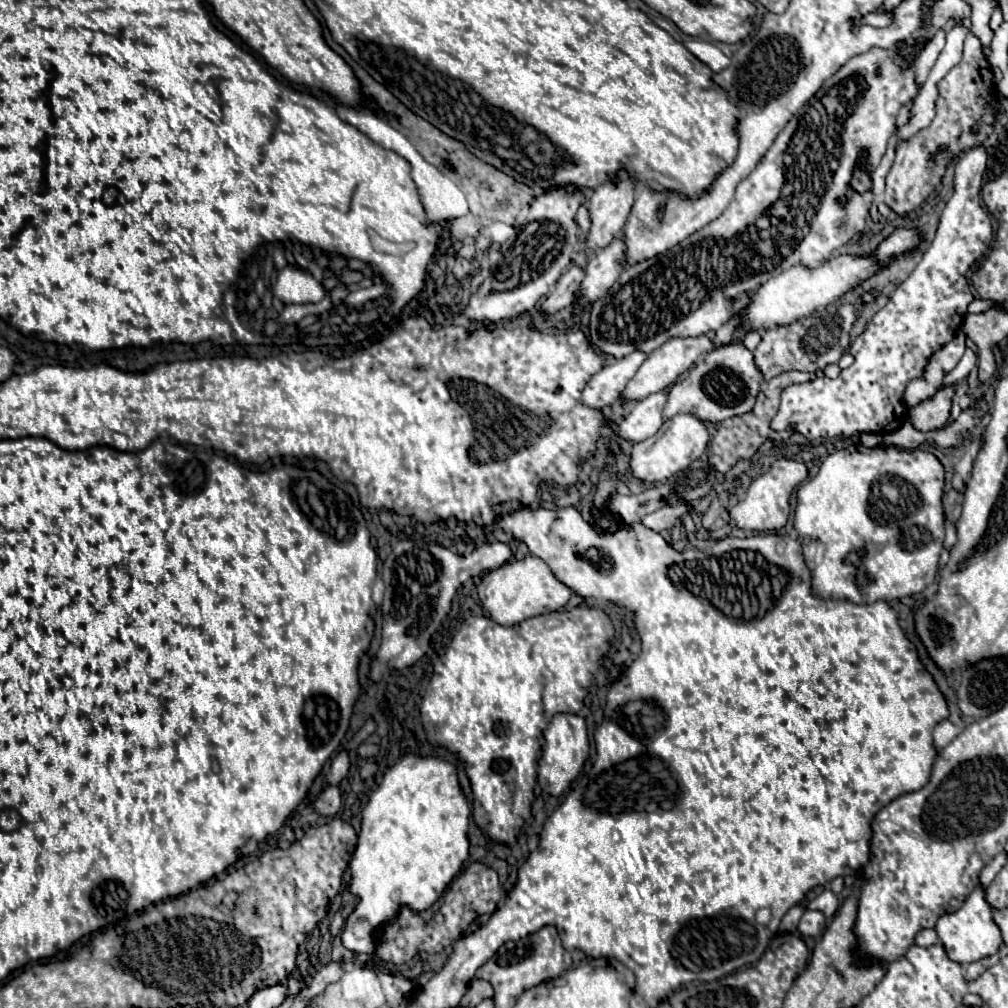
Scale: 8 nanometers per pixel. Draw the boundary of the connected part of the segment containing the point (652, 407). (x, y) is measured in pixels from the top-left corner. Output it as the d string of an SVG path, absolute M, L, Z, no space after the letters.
M659 391L635 403L619 425L619 435L629 441L643 441L655 435L663 425L663 407L667 403L667 393Z

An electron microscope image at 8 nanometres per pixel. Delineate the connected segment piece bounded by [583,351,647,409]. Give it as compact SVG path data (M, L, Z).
M633 351L631 355L605 365L583 389L583 403L597 409L613 405L645 359L647 353Z

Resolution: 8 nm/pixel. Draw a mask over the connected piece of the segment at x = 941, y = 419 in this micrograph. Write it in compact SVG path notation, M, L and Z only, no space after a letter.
M943 389L943 391L937 391L933 397L911 407L909 409L911 425L923 433L943 427L949 419L951 397L953 397L953 389Z

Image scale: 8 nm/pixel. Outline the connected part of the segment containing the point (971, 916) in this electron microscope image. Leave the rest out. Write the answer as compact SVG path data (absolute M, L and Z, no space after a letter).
M977 885L971 891L971 895L965 899L965 903L957 911L943 913L935 925L935 931L941 943L945 945L947 955L957 963L971 963L971 961L983 959L987 955L997 953L1001 947L1001 931L991 917L991 905L987 903L985 889L981 885Z

